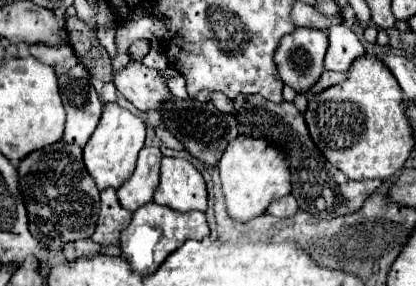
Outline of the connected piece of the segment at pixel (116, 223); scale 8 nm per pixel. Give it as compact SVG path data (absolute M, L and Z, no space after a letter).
M104 189L100 197L102 197L102 207L100 207L96 233L92 235L92 239L104 247L118 245L120 231L128 227L132 213L120 205L114 189Z

